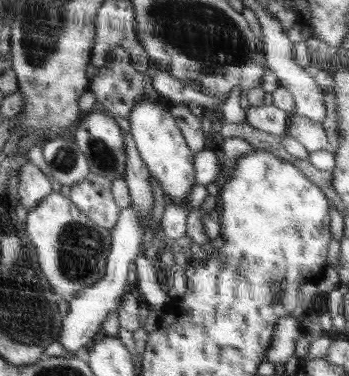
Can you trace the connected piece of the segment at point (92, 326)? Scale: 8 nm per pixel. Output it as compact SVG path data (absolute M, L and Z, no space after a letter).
M129 204L120 210L119 220L117 220L116 226L112 229L112 246L106 259L104 275L96 284L83 289L70 302L69 311L62 320L59 341L65 348L67 357L77 355L80 352L80 348L89 344L95 334L101 330L101 324L105 322L107 314L119 307L129 287L127 282L129 266L131 266L131 262L137 259L142 238L143 230L141 230L141 218L139 218L138 210Z

